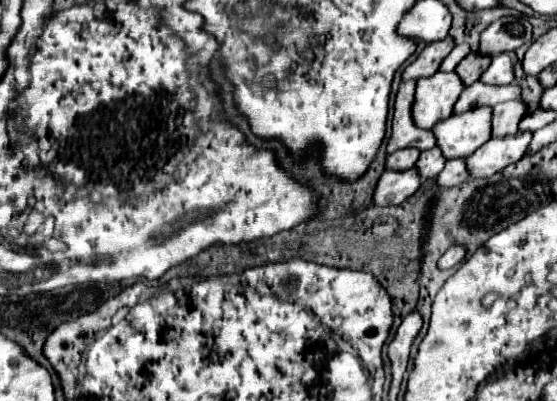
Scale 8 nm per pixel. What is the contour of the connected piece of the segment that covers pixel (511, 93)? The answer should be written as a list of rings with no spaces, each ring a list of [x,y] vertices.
[[[474,82],[472,86],[466,86],[462,96],[458,98],[454,106],[454,114],[466,112],[470,108],[478,106],[494,106],[506,100],[518,100],[522,96],[522,88],[518,84],[506,84],[506,86],[490,86],[482,82]]]

